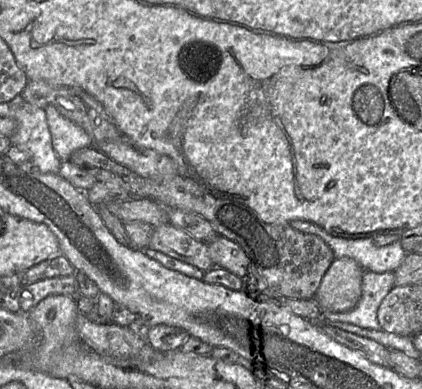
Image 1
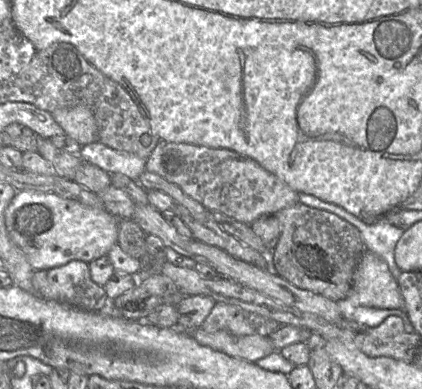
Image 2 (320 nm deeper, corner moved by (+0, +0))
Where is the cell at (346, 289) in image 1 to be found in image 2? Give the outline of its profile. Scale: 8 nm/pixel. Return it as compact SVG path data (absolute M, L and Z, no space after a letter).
M366 250L353 275L349 295L353 304L381 309L404 309L404 300L396 279L386 262Z

